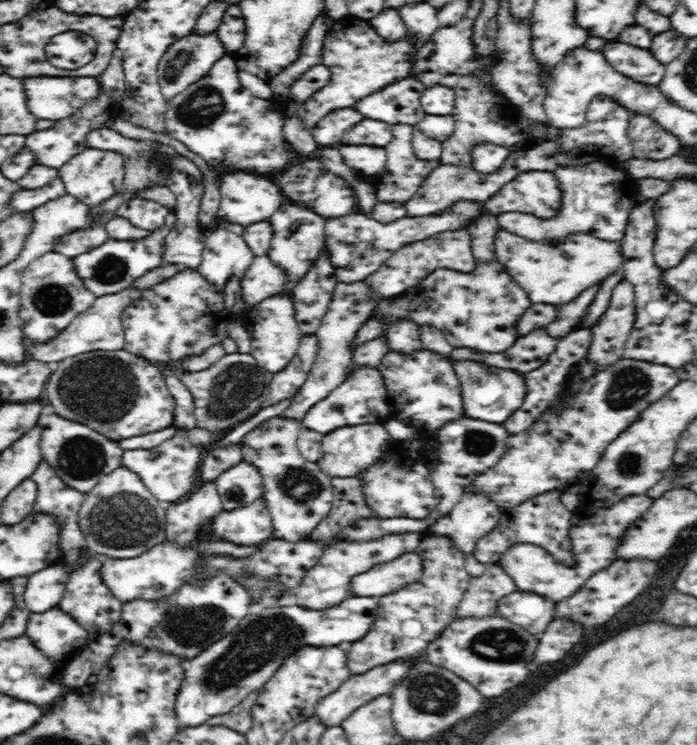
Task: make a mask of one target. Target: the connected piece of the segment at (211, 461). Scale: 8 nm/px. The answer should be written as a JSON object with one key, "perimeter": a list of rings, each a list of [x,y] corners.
{"perimeter":[[[241,442],[210,450],[201,456],[199,481],[202,483],[215,482],[220,474],[226,473],[228,468],[236,466],[242,460]]]}

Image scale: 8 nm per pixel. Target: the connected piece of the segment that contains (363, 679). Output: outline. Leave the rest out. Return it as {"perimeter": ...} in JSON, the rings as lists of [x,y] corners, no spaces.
{"perimeter":[[[392,661],[364,672],[360,675],[350,675],[350,678],[342,683],[332,694],[325,696],[315,704],[315,716],[318,716],[320,722],[328,727],[341,726],[341,722],[350,716],[357,708],[363,704],[370,702],[377,696],[389,694],[407,674],[409,668],[404,665]]]}

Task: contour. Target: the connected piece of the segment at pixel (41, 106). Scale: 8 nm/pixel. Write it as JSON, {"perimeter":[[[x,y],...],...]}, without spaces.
{"perimeter":[[[75,76],[58,78],[24,78],[28,108],[42,120],[68,118],[94,99],[100,92],[98,78]]]}

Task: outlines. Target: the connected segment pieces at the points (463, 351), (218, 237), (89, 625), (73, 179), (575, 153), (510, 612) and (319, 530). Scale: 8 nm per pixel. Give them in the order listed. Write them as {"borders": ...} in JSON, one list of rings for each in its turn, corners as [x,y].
{"borders":[[[[534,330],[518,338],[516,344],[504,354],[484,354],[474,350],[470,350],[468,354],[468,348],[456,348],[450,354],[450,358],[456,362],[474,360],[474,362],[482,362],[488,366],[504,368],[504,370],[530,372],[530,370],[536,370],[542,364],[542,360],[548,360],[548,356],[556,350],[558,342],[560,338],[552,338],[550,334],[546,334],[546,330]]],[[[220,222],[214,230],[206,232],[206,238],[204,238],[206,244],[204,254],[202,254],[202,262],[196,268],[196,271],[204,279],[208,279],[210,285],[214,285],[216,291],[224,291],[226,283],[234,277],[238,277],[241,280],[255,258],[242,236],[242,230],[244,228],[240,224]]],[[[94,554],[86,564],[82,564],[80,568],[76,568],[74,572],[69,573],[64,596],[57,606],[66,614],[73,616],[74,620],[88,631],[90,641],[107,636],[108,630],[116,622],[122,620],[123,602],[110,592],[101,577],[101,566],[106,557],[106,555]]],[[[86,147],[80,154],[73,156],[59,168],[61,181],[68,194],[75,196],[88,206],[98,206],[116,194],[122,186],[126,174],[126,157],[118,151],[100,150]]],[[[596,95],[592,99],[586,114],[584,126],[564,128],[560,132],[561,136],[554,141],[554,144],[556,144],[554,154],[556,162],[568,166],[601,162],[615,169],[622,168],[621,164],[633,157],[632,141],[627,134],[632,114],[621,104],[604,95]]],[[[516,591],[497,602],[497,614],[540,636],[554,620],[555,604],[533,592]]],[[[357,477],[331,478],[334,500],[329,514],[316,525],[305,540],[329,543],[344,527],[353,525],[358,519],[374,517],[374,512],[366,506],[363,486]]]]}

